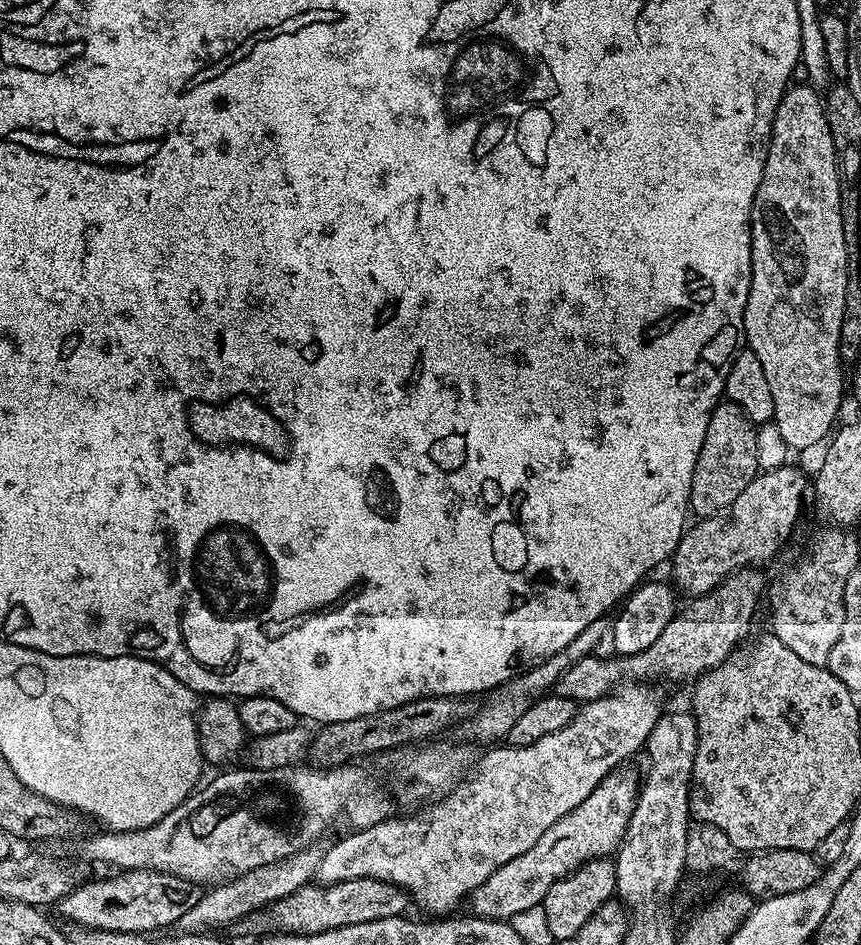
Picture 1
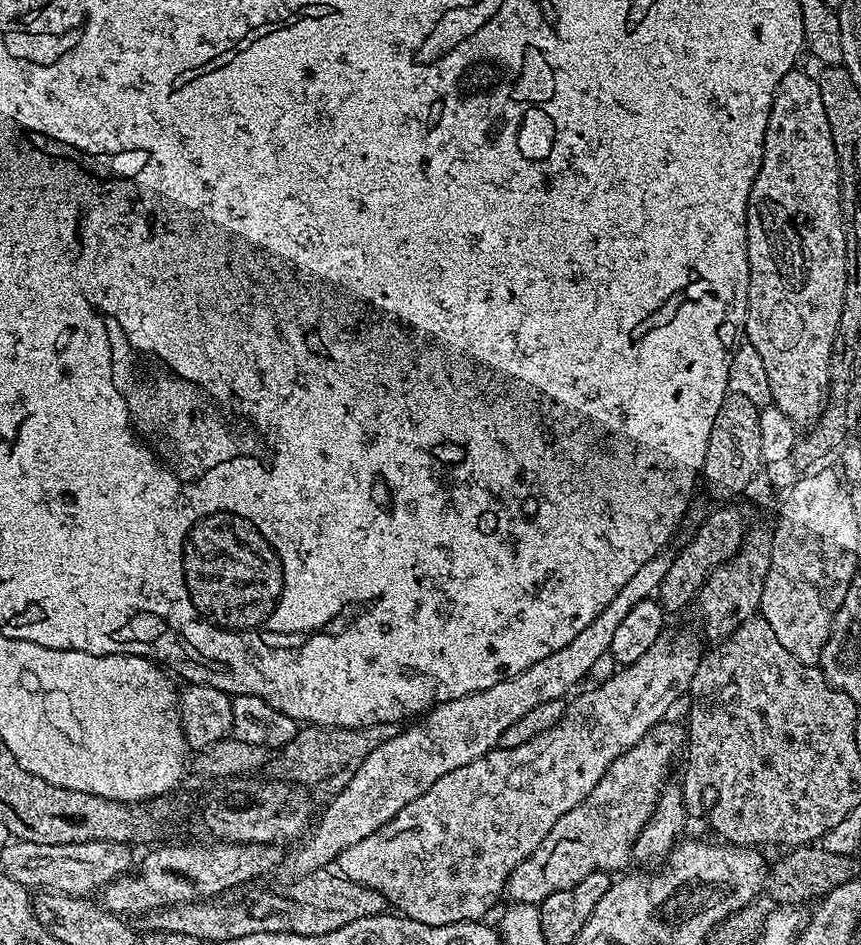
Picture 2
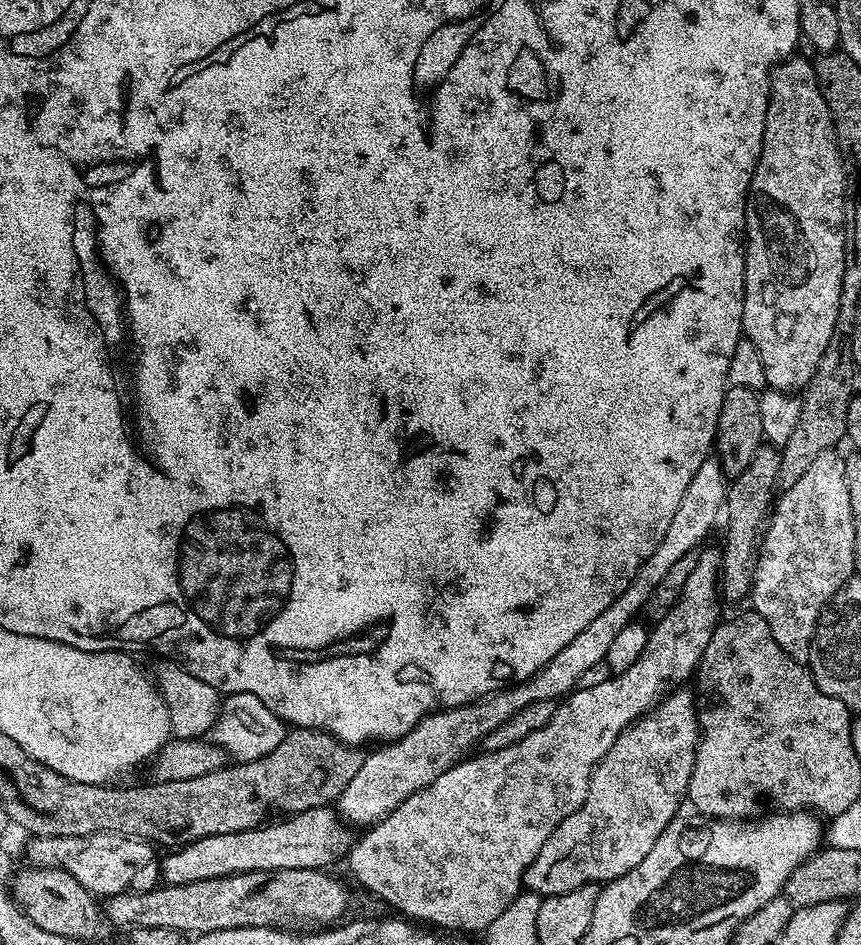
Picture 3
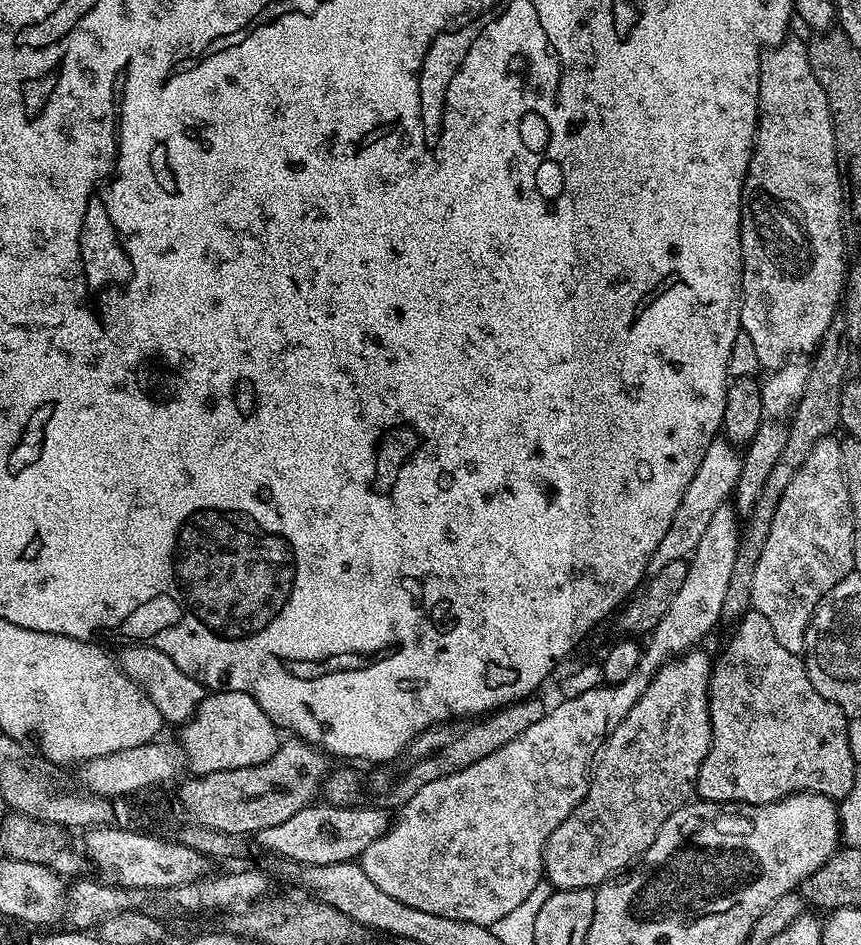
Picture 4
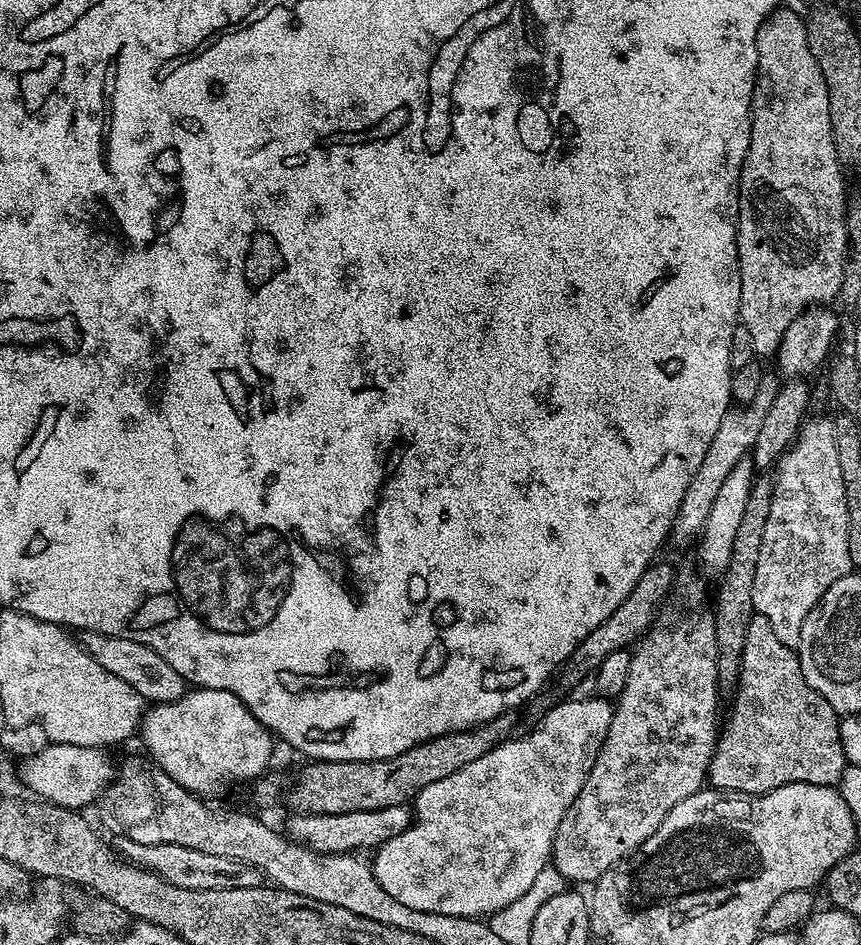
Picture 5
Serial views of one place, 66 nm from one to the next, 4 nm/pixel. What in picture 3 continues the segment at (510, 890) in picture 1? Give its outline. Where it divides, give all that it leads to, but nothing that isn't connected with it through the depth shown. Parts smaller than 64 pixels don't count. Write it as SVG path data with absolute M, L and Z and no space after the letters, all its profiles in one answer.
M680 686L669 691L655 708L620 733L614 746L610 746L608 753L592 771L582 806L567 816L556 827L554 834L546 838L546 842L542 842L538 858L534 858L534 862L524 871L524 888L527 891L540 897L557 896L583 884L607 882L634 870L634 866L638 866L638 862L650 854L662 830L666 830L669 822L677 819L680 800L682 804L687 797L696 747L700 741L700 717L693 693L686 689Z

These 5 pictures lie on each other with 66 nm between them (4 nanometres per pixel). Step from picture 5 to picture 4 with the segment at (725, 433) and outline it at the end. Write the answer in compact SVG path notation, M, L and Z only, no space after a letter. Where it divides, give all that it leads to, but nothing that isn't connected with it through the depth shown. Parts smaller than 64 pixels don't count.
M717 438L710 442L710 446L706 446L702 463L698 466L694 479L690 481L690 486L686 486L686 494L682 494L678 510L674 510L674 522L670 522L670 530L666 530L662 542L658 542L658 550L654 550L650 558L649 573L660 572L662 566L667 566L669 562L688 560L691 557L692 551L702 539L702 533L710 527L718 506L729 503L741 470L742 456L737 445L728 443L727 439Z

